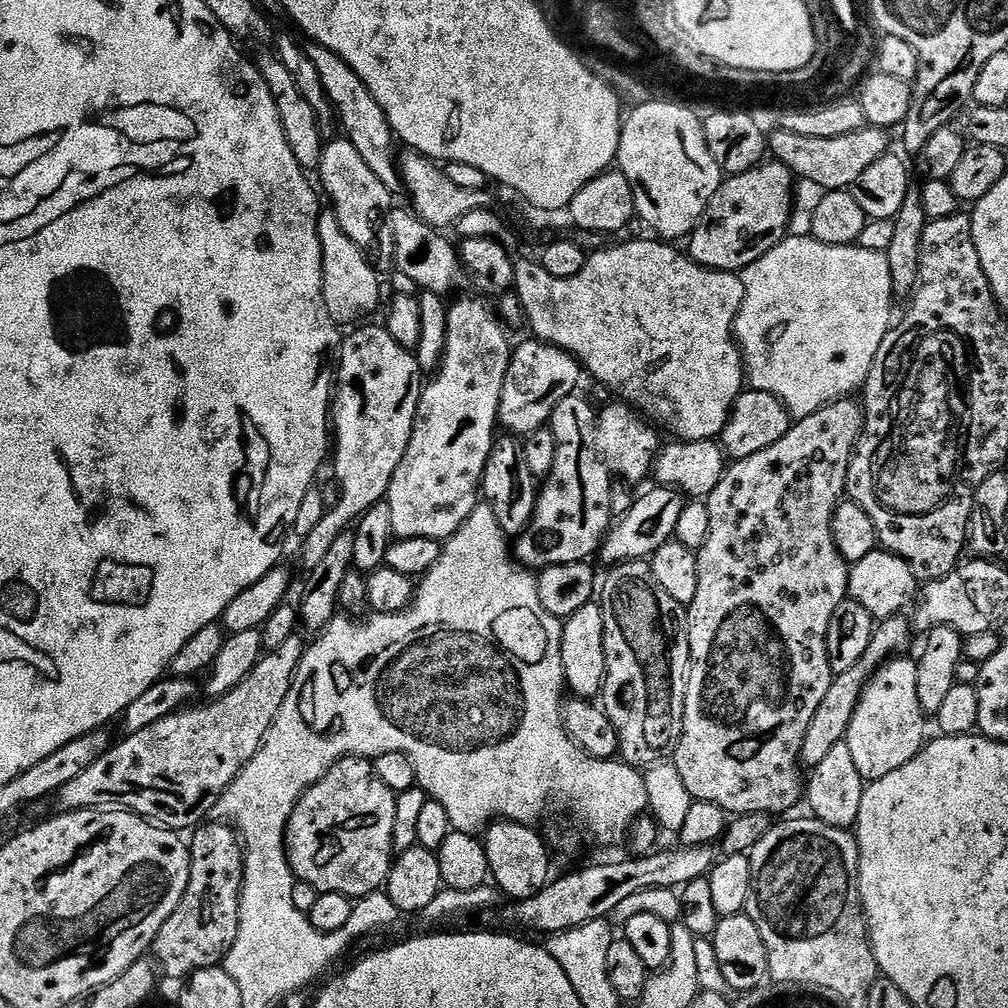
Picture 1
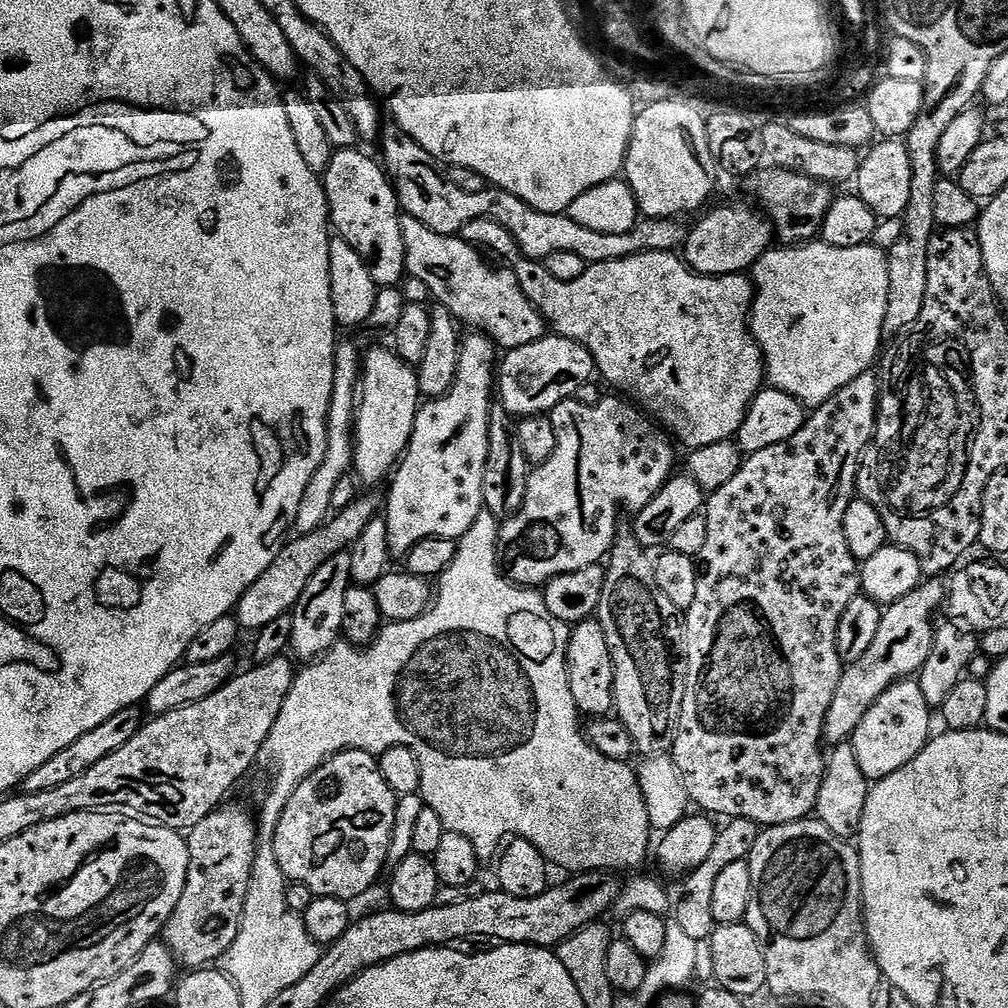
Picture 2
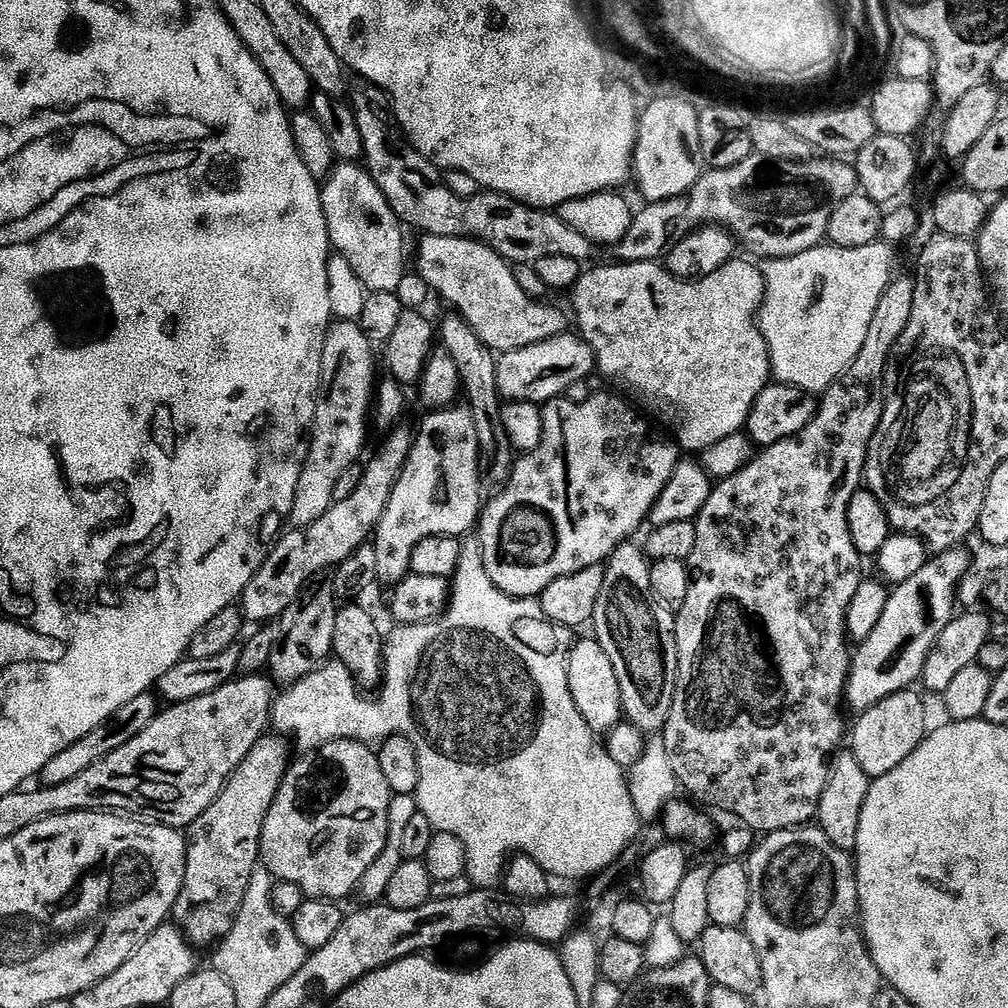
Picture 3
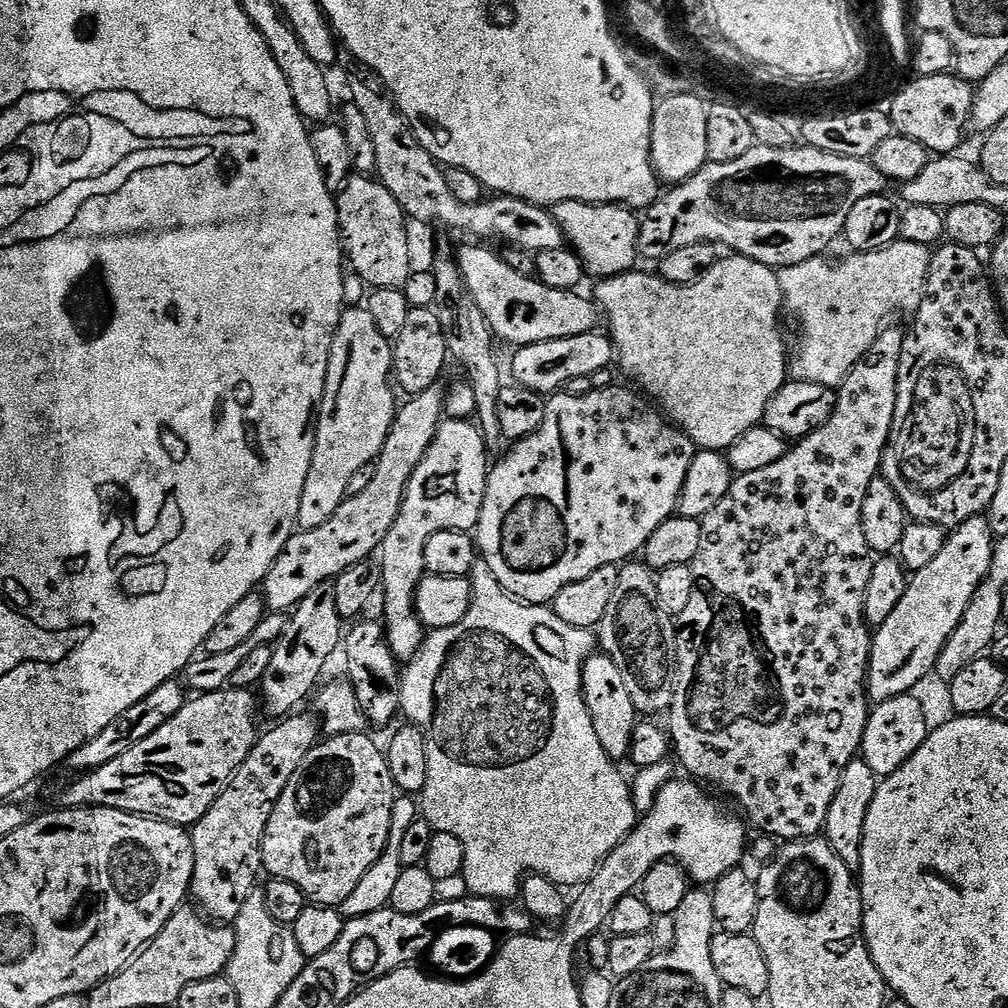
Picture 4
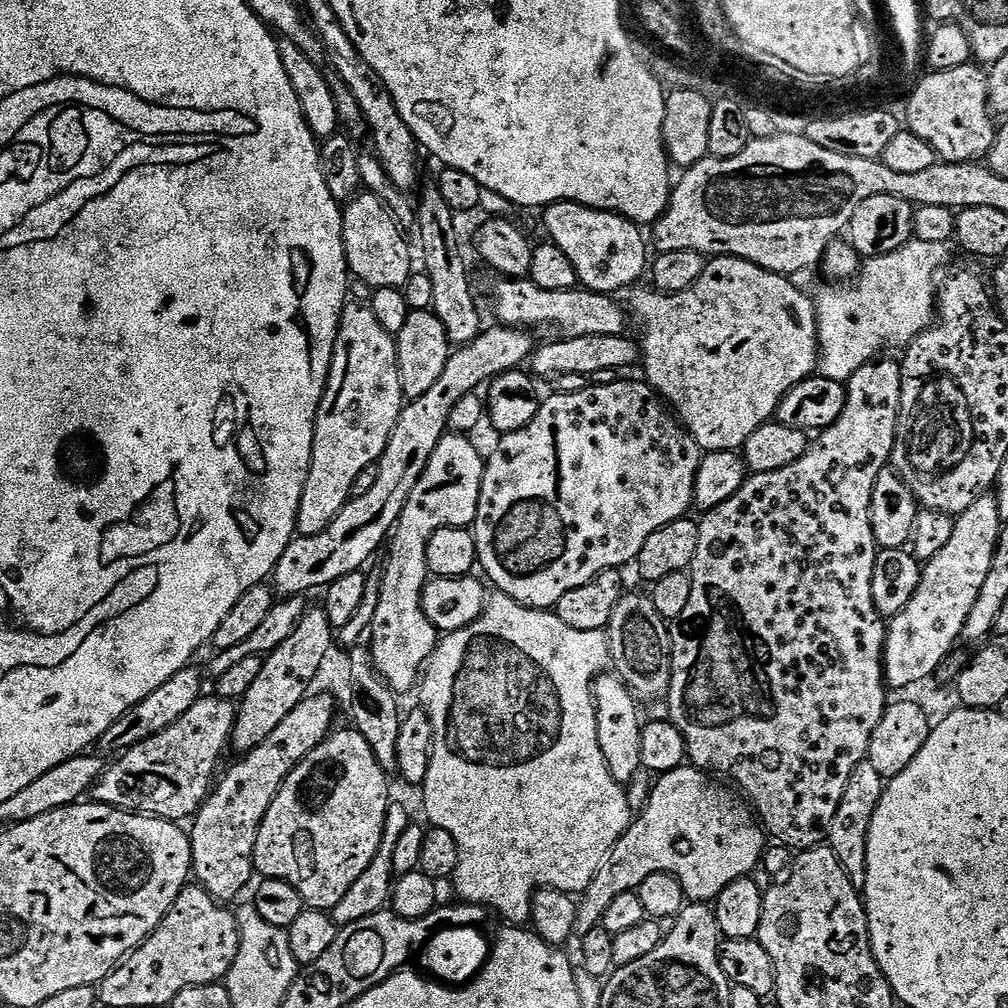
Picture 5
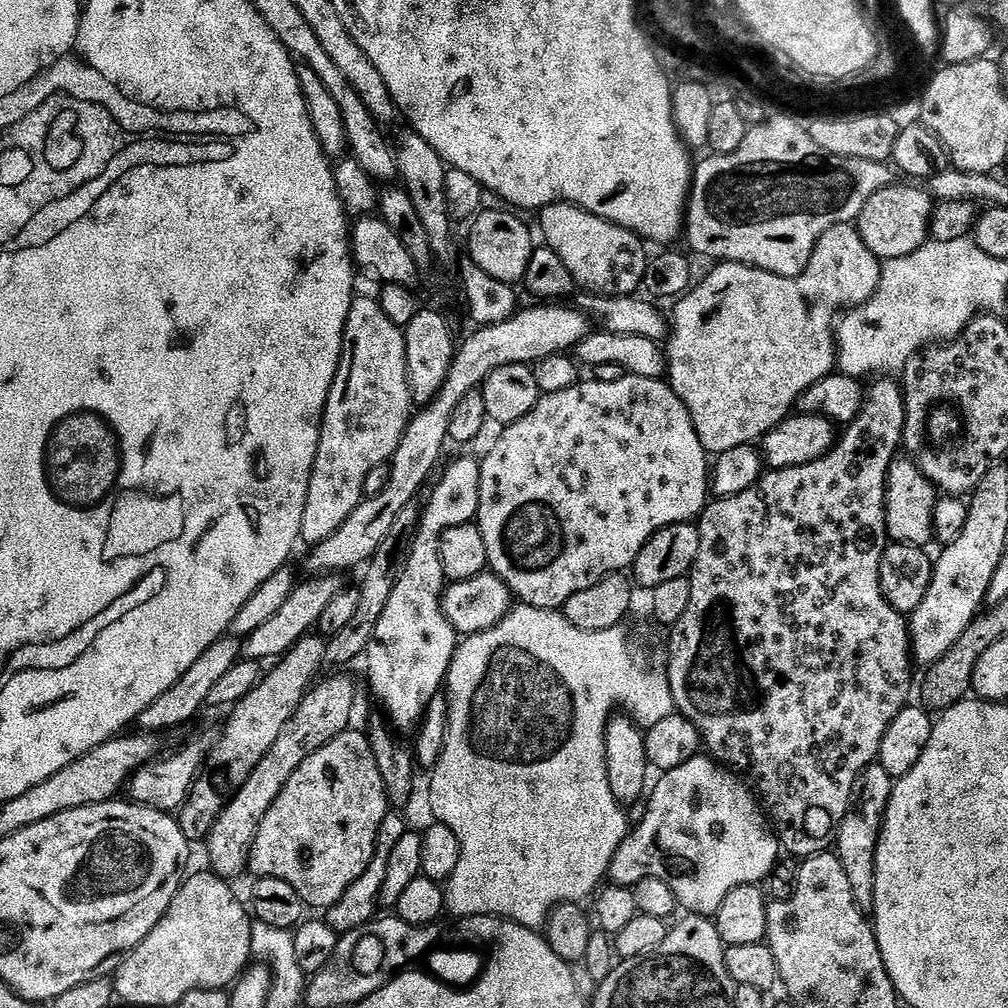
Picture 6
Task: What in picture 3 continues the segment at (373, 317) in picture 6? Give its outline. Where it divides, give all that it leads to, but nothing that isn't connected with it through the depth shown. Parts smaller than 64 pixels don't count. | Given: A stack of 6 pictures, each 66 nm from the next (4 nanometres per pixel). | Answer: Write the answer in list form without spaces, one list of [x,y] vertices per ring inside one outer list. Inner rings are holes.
[[[350,320],[333,323],[328,333],[324,358],[330,365],[330,379],[316,420],[312,423],[308,461],[304,464],[290,517],[292,528],[310,526],[328,512],[337,495],[336,487],[340,479],[355,466],[356,459],[368,444],[368,411],[373,411],[378,389],[376,352],[372,349],[372,343],[373,337],[359,323]]]

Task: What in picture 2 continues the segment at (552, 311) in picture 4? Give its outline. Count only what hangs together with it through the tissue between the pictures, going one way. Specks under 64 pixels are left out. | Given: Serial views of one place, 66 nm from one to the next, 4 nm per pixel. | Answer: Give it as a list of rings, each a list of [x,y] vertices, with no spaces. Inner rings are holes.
[[[401,215],[400,225],[403,230],[404,267],[407,275],[419,278],[425,283],[433,301],[446,306],[459,323],[468,324],[467,327],[484,332],[493,340],[493,343],[503,351],[509,351],[526,344],[534,343],[543,338],[548,327],[541,314],[522,292],[517,276],[511,269],[496,270],[482,260],[481,254],[466,241],[457,235],[438,234],[424,226],[420,220],[407,215]]]

